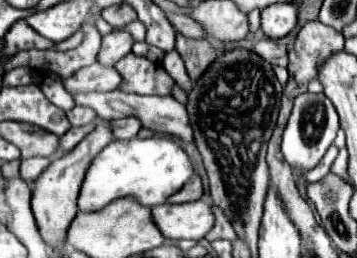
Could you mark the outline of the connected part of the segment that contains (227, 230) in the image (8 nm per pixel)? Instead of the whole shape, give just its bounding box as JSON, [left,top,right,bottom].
[206,205,236,241]

